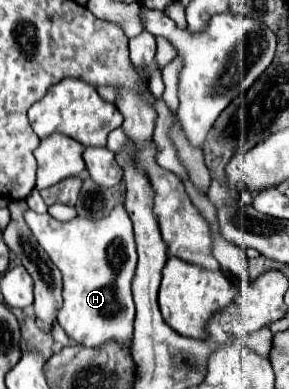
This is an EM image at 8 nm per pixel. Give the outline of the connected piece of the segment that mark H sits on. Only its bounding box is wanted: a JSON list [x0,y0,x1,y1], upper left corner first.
[25,204,137,348]

